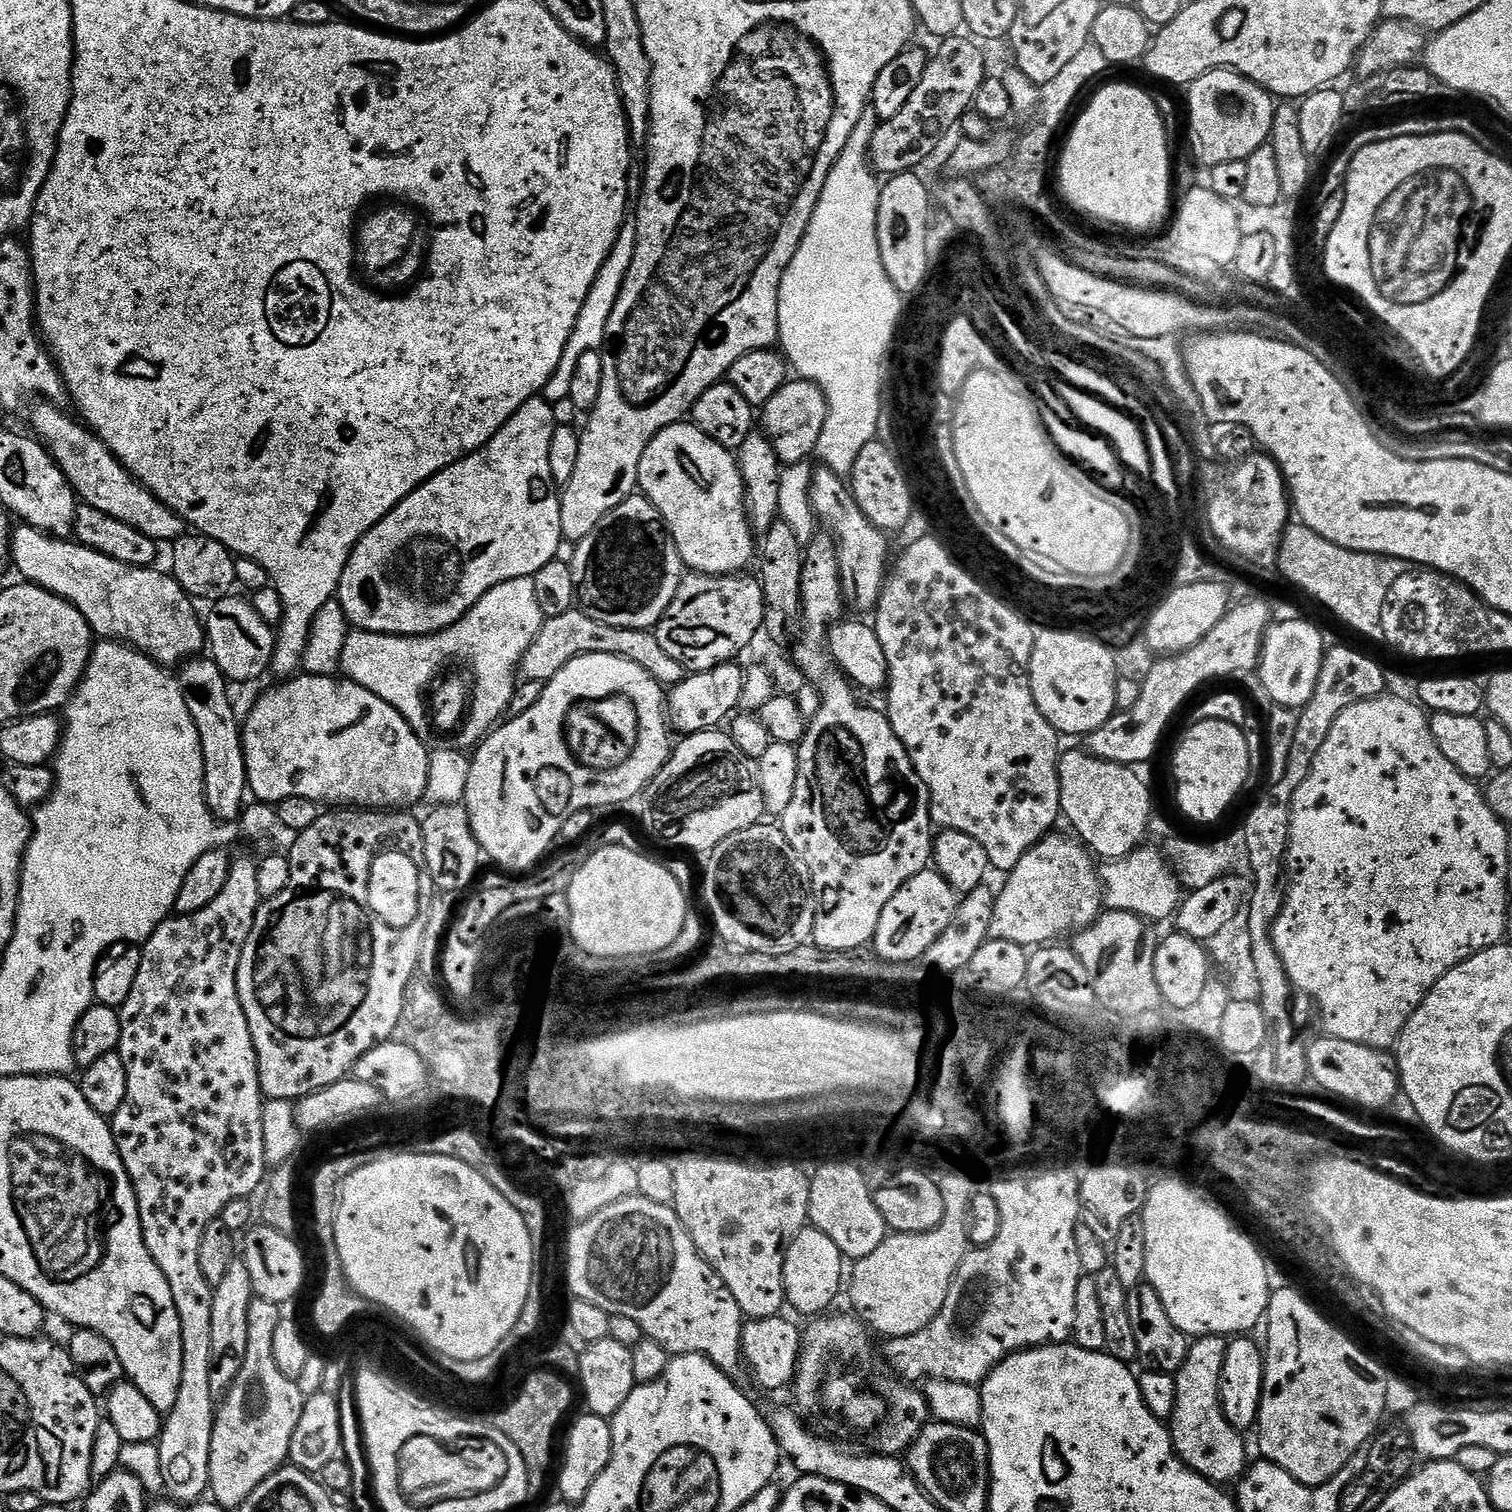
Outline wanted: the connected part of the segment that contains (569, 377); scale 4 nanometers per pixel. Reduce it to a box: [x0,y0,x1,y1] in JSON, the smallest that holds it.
[542,226,636,402]

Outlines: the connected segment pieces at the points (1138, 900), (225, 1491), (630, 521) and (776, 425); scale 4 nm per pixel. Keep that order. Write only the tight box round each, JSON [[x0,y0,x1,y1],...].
[[1102,846,1181,922],[208,1298,306,1510],[570,494,686,629],[762,378,828,465]]

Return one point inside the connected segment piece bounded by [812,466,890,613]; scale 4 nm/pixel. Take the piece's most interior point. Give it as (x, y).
(862, 549)

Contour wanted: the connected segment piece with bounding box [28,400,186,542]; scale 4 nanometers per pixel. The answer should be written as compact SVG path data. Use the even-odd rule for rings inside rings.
M41 401L32 408L28 420L32 423L31 431L35 439L47 448L52 460L68 479L68 485L83 503L94 506L94 510L102 510L102 514L110 514L110 518L118 518L118 522L126 522L126 526L134 526L138 534L146 534L146 538L157 542L174 542L185 535L184 519L166 502L162 502L147 486L135 480L125 470L120 459L109 450L96 435L79 419L67 416L57 403Z

